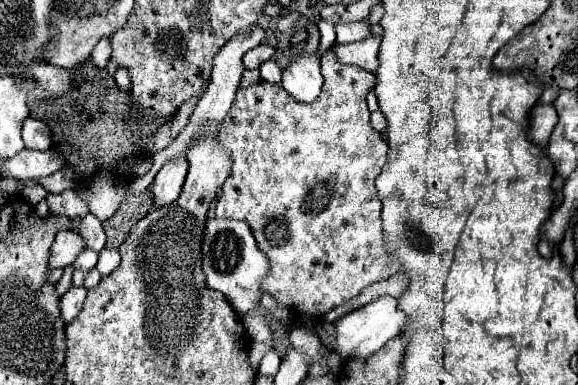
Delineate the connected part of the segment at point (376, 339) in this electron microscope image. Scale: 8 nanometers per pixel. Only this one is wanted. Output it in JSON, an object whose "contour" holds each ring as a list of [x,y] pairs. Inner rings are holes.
{"contour":[[[378,297],[370,305],[364,305],[360,309],[356,309],[354,313],[348,313],[348,315],[340,317],[338,321],[334,321],[334,329],[336,329],[336,347],[334,349],[344,359],[368,357],[374,351],[378,351],[382,345],[386,345],[386,341],[400,335],[406,323],[408,321],[406,321],[404,311],[398,309],[398,299],[394,299],[394,297]]]}

